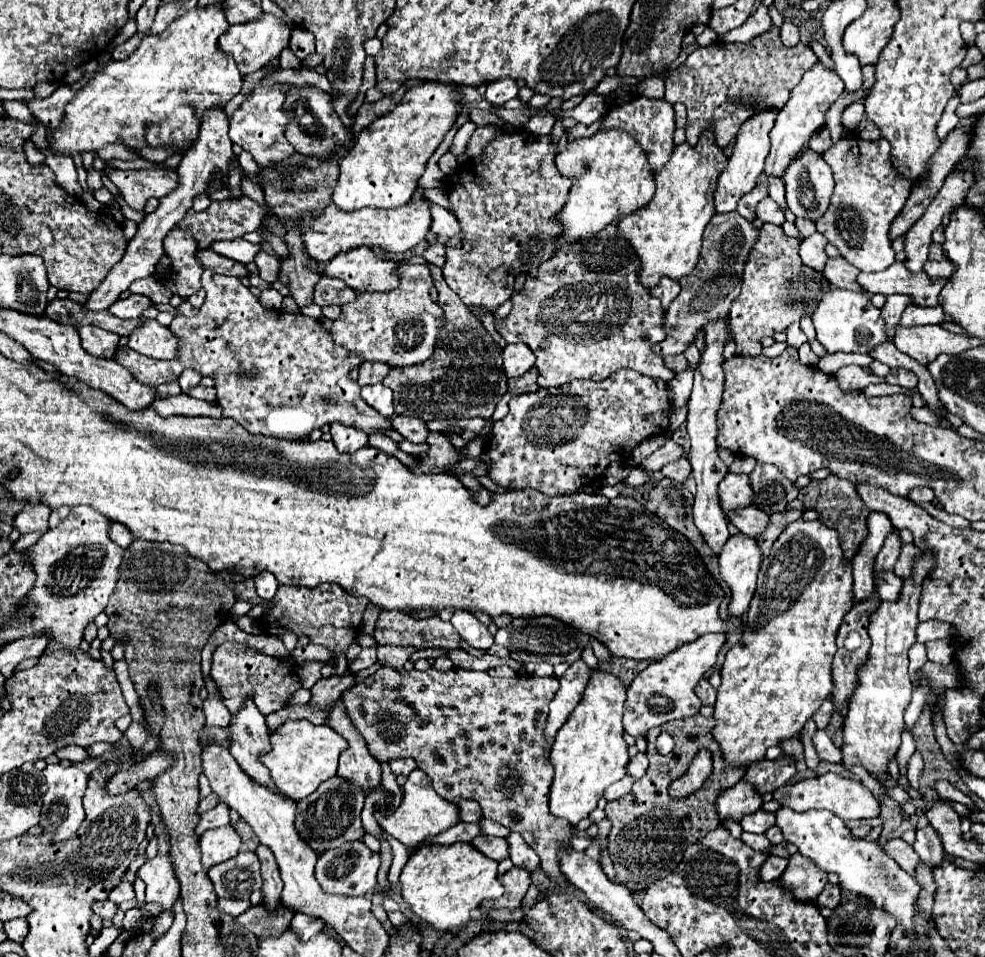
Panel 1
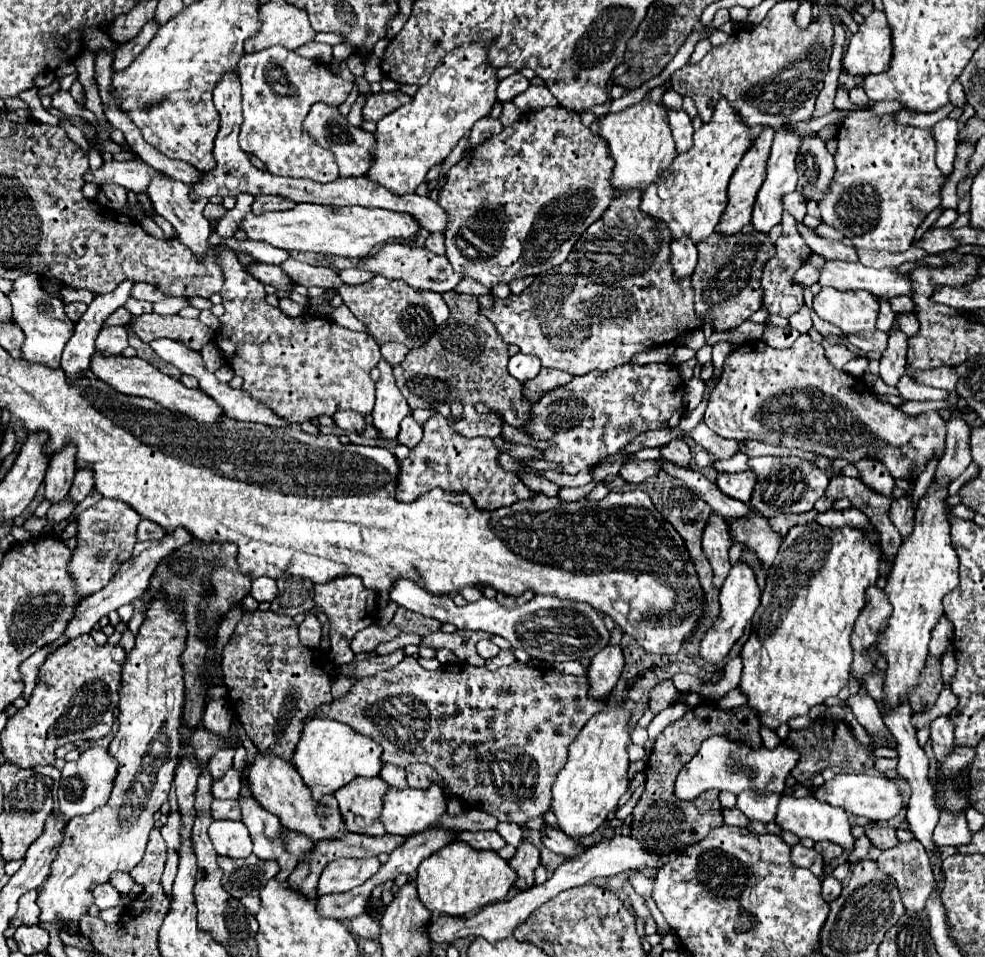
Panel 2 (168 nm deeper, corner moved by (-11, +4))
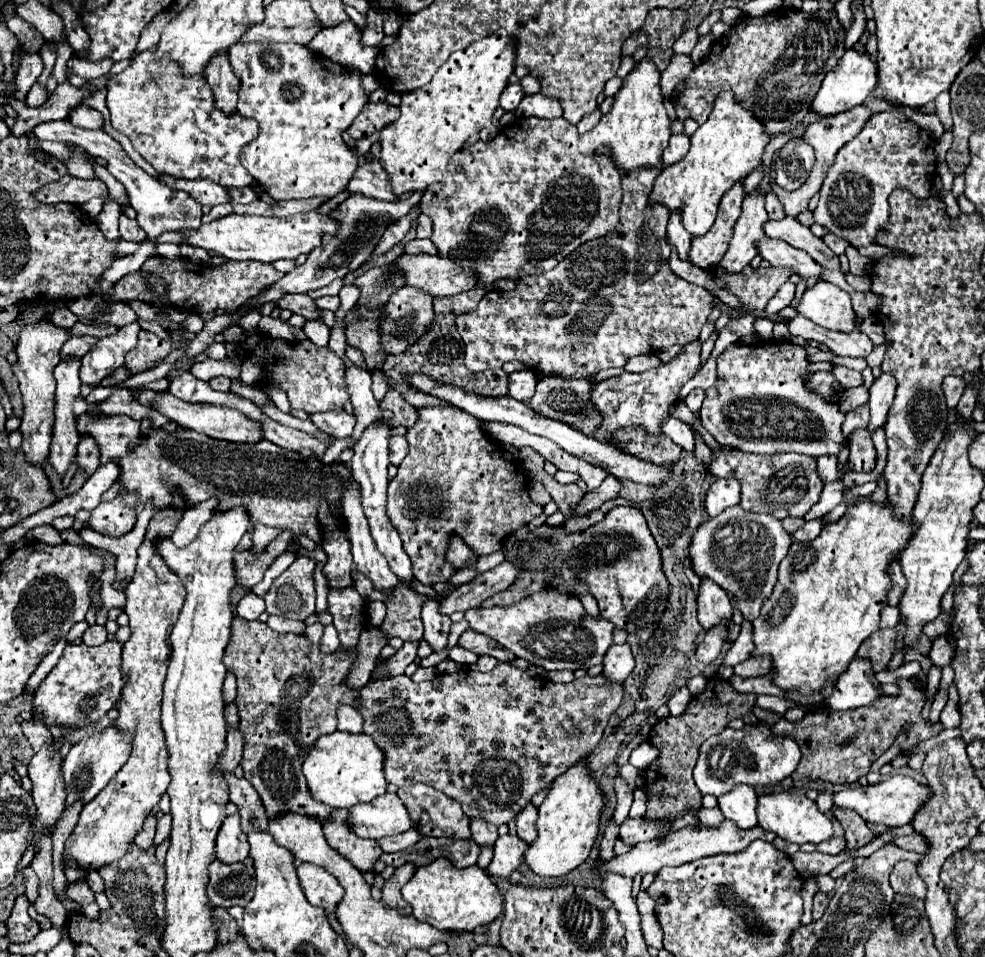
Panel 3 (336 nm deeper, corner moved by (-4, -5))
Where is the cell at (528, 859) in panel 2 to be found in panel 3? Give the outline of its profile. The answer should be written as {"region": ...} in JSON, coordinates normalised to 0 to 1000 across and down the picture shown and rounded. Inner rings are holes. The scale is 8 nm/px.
{"region":[[[508,874],[502,884],[502,897],[495,905],[495,911],[504,917],[518,917],[522,909],[532,903],[532,890],[536,888],[536,882],[528,878],[526,874]]]}

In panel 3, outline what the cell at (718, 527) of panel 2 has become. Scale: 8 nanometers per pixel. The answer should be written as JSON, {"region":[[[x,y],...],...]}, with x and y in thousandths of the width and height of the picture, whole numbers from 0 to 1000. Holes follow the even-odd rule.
{"region":[[[719,602],[711,604],[711,617],[709,617],[709,646],[715,658],[723,656],[723,652],[729,652],[735,648],[735,644],[743,644],[743,633],[737,623],[737,619]]]}

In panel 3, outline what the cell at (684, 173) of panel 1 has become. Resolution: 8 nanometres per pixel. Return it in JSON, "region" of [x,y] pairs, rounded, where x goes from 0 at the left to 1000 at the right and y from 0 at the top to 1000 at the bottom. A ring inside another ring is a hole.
{"region":[[[731,96],[723,119],[713,132],[709,132],[701,146],[703,153],[698,161],[690,169],[672,176],[664,190],[664,199],[660,201],[660,211],[676,215],[680,222],[688,219],[694,238],[703,247],[715,247],[727,230],[733,203],[772,171],[782,144],[774,130],[745,104],[743,96]]]}

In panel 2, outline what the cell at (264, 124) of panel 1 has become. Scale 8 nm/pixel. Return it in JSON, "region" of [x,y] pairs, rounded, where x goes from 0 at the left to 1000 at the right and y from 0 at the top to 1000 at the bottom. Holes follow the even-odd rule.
{"region":[[[271,49],[259,55],[247,55],[243,62],[243,83],[247,89],[247,131],[243,154],[251,162],[265,166],[273,181],[285,185],[308,185],[322,191],[344,187],[344,175],[336,158],[324,154],[308,135],[308,124],[320,108],[344,112],[354,101],[358,87],[346,83],[334,68],[306,60],[289,49]]]}

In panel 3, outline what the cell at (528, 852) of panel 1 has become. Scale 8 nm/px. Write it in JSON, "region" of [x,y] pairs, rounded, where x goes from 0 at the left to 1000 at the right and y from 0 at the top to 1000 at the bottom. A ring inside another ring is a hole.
{"region":[[[479,857],[477,861],[479,867],[479,878],[483,878],[487,884],[502,886],[502,878],[506,876],[506,865],[499,865],[499,861],[491,861],[489,857]]]}

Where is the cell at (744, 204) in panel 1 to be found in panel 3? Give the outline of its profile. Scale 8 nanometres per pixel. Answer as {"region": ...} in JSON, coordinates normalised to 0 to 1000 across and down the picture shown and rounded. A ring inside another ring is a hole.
{"region":[[[768,196],[755,207],[753,224],[747,232],[741,259],[731,274],[737,280],[737,284],[753,284],[753,280],[761,276],[763,270],[770,265],[770,251],[778,249],[776,234],[780,232],[776,209],[778,203],[772,201],[772,196]]]}

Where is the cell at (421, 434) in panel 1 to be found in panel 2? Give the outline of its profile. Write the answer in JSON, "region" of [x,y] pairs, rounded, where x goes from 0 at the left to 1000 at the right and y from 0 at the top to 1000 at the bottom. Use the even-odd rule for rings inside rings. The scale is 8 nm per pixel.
{"region":[[[413,434],[409,438],[409,442],[407,442],[407,450],[405,450],[405,457],[403,457],[405,463],[417,469],[417,467],[421,467],[427,461],[427,457],[429,457],[427,444],[417,434]]]}

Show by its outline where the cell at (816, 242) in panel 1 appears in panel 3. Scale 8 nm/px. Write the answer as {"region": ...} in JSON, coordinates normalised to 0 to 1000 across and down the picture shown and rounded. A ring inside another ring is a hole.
{"region":[[[804,295],[794,297],[792,303],[790,303],[790,305],[782,311],[782,316],[778,318],[776,328],[778,328],[778,330],[784,330],[784,328],[788,328],[790,324],[794,324],[796,320],[800,320],[802,313],[806,311],[806,305],[808,305],[808,297],[804,297]]]}

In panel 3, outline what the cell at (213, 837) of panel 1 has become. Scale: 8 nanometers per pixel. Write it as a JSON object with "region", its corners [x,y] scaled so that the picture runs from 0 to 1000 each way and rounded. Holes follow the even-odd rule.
{"region":[[[231,853],[219,874],[219,899],[223,901],[246,901],[252,897],[252,878],[244,869],[244,853]]]}

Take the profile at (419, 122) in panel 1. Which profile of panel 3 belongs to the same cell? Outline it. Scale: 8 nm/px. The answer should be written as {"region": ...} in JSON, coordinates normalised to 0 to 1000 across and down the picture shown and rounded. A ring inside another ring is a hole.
{"region":[[[502,33],[489,40],[487,44],[481,44],[471,52],[461,54],[445,71],[441,82],[430,92],[412,96],[408,100],[406,123],[386,136],[388,176],[394,182],[394,196],[400,205],[408,205],[410,201],[420,201],[420,199],[432,199],[435,192],[447,188],[459,161],[467,157],[479,140],[485,140],[487,134],[497,130],[497,123],[506,113],[508,96],[516,88],[520,75],[522,75],[522,46],[516,42],[516,38],[512,38],[512,33]]]}

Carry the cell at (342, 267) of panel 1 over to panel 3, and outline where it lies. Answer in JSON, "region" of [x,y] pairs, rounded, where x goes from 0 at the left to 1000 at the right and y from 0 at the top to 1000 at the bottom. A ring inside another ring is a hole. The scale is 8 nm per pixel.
{"region":[[[404,268],[400,274],[408,282],[408,290],[412,299],[418,299],[439,311],[453,311],[461,307],[469,307],[483,299],[483,286],[469,282],[461,272],[451,268]]]}

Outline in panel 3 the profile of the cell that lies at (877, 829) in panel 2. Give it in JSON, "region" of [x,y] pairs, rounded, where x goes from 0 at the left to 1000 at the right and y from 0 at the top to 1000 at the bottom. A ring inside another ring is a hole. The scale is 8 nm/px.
{"region":[[[845,844],[845,848],[859,867],[859,888],[871,888],[887,878],[889,871],[881,865],[879,857],[869,853],[869,848],[853,848],[853,844]]]}

